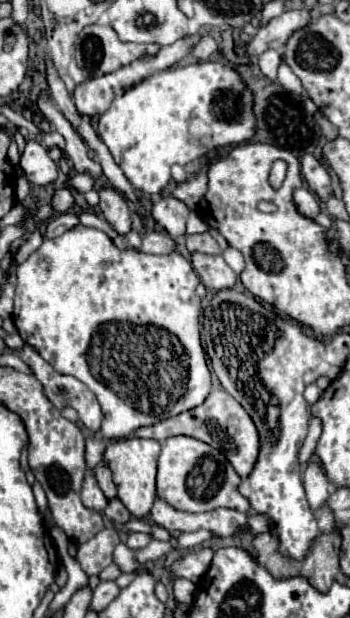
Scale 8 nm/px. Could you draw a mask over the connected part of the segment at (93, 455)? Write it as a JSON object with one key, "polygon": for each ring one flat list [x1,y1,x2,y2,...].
{"polygon":[[96,436,86,440,86,464,88,464,90,470,94,470,96,464,102,460,104,448,106,448,106,444,100,438,96,438]]}

